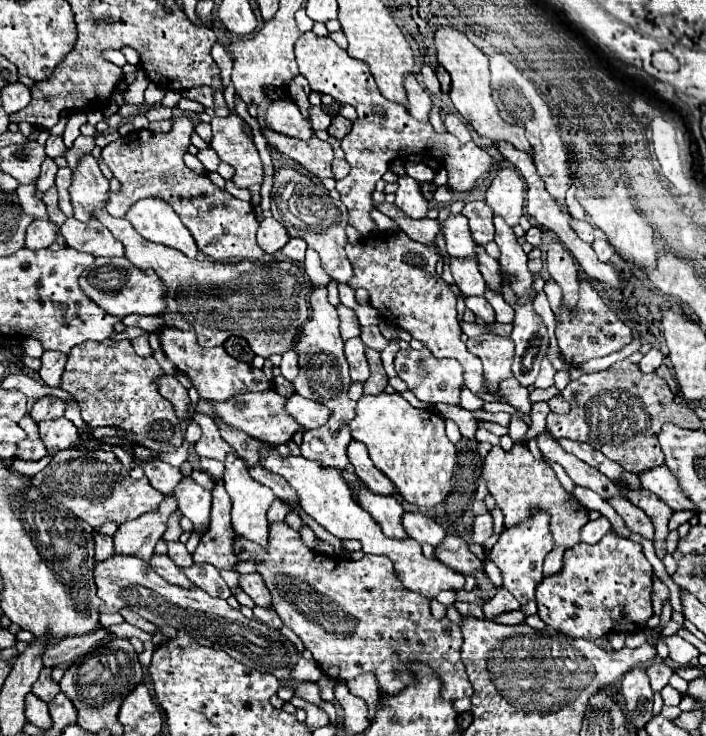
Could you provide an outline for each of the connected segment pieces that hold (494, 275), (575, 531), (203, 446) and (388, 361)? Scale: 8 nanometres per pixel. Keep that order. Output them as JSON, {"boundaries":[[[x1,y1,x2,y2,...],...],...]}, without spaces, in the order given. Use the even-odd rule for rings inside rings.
{"boundaries":[[[478,247,478,265,480,265,480,273,488,285,490,291,500,293,502,291,502,275,500,275,500,265,496,259,492,259,490,255,486,255,484,247]],[[514,445,510,451,492,447,484,459,482,477,490,495,496,499,496,505,504,513,504,527,516,527,518,523,530,519,534,507,540,507,550,515,550,529,556,547,570,549,580,543,580,529,588,523,586,507,582,507,574,495,562,489,554,469,544,461,536,461,526,445]],[[204,433,202,439,198,443,194,443,194,451,198,453,198,457,214,457,218,461,224,461,226,455,232,453,232,449,226,445,226,441,214,433]],[[392,339,390,341,390,345,382,351,382,363,384,363,384,369,386,369,386,373,388,373,388,377,394,377,396,375,396,371,394,371,394,365,392,365,392,361,394,361,394,355,396,355,396,351,400,349,400,339]]]}

